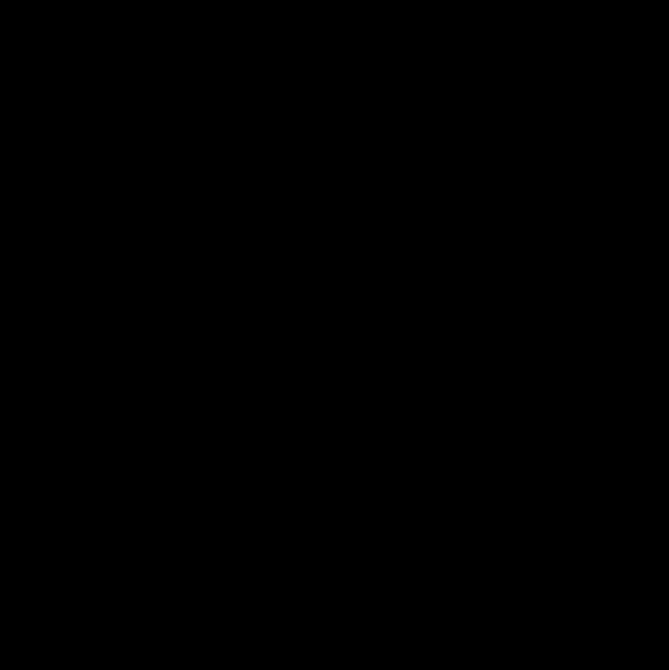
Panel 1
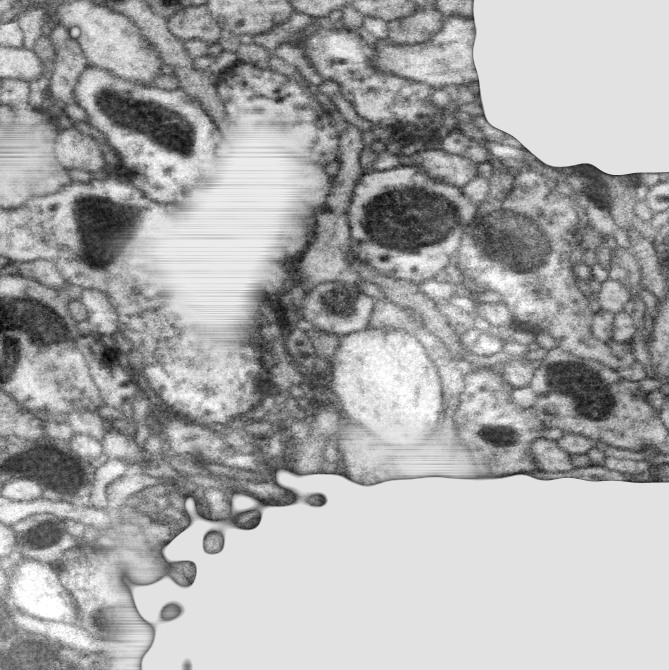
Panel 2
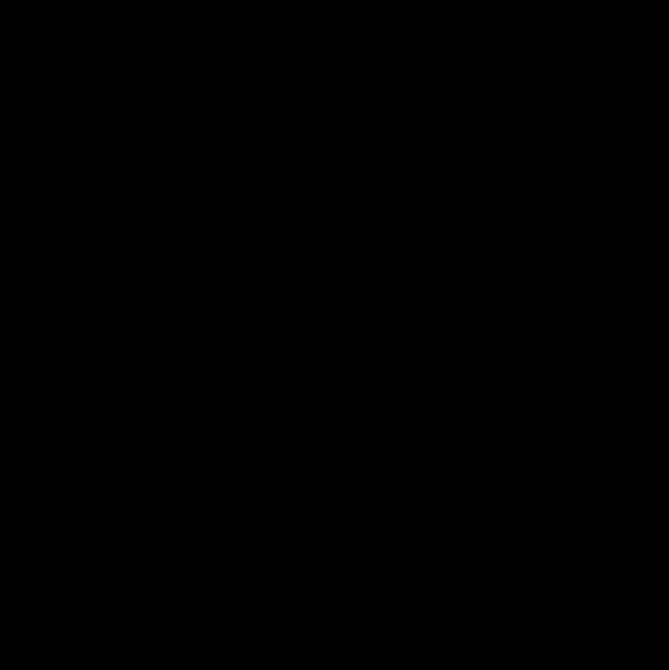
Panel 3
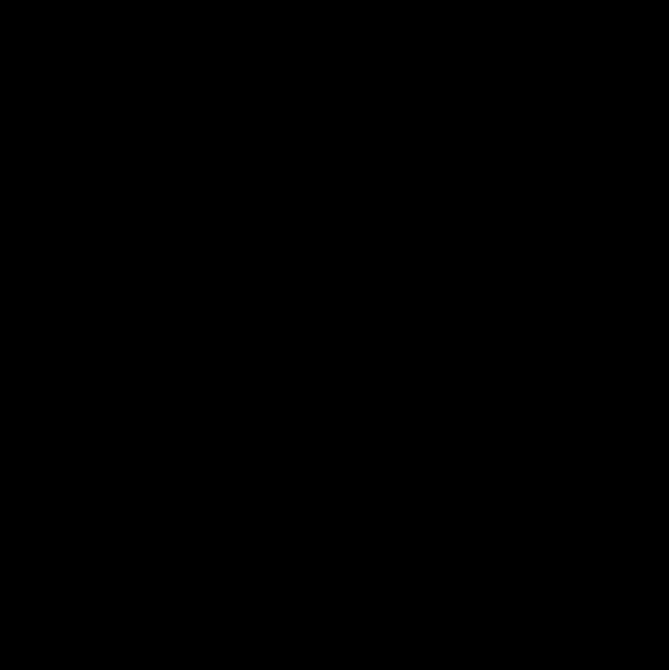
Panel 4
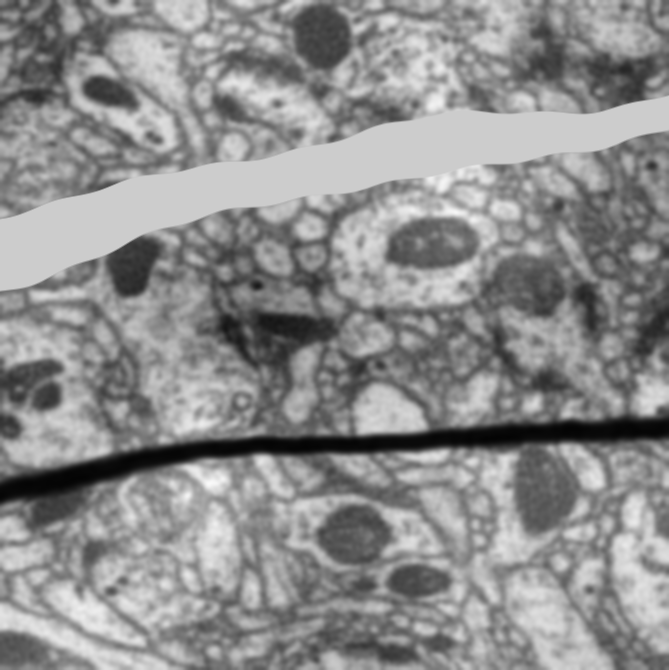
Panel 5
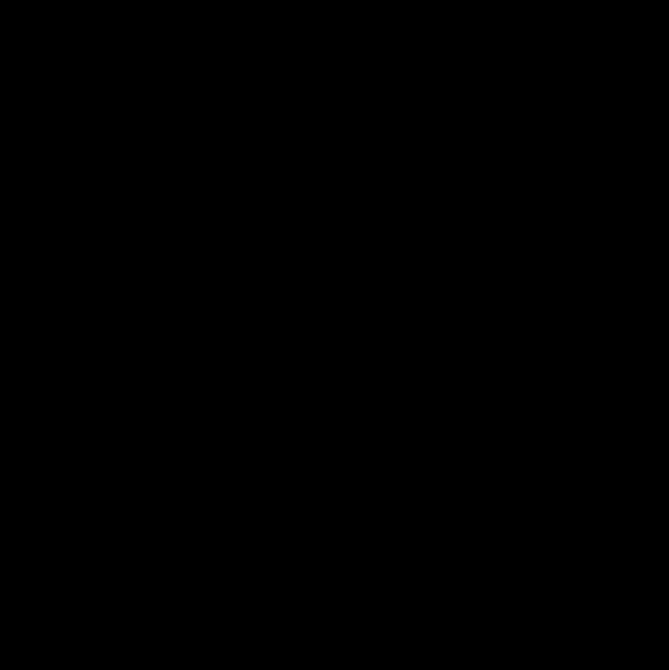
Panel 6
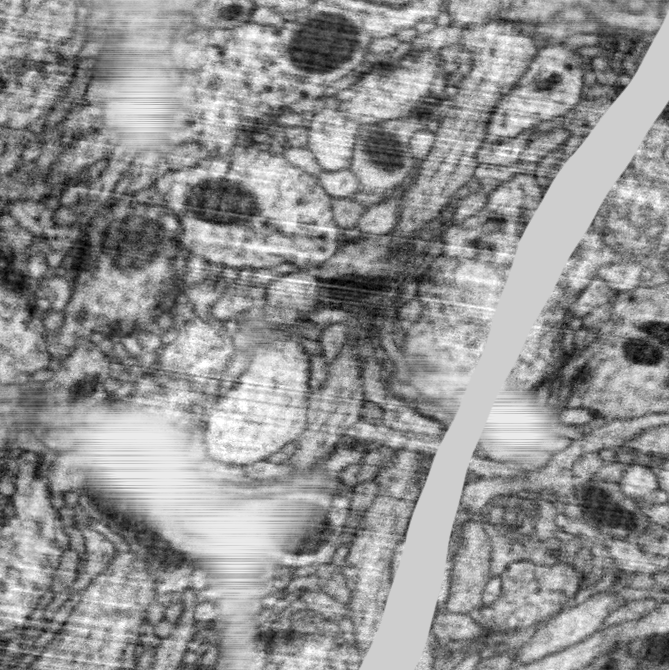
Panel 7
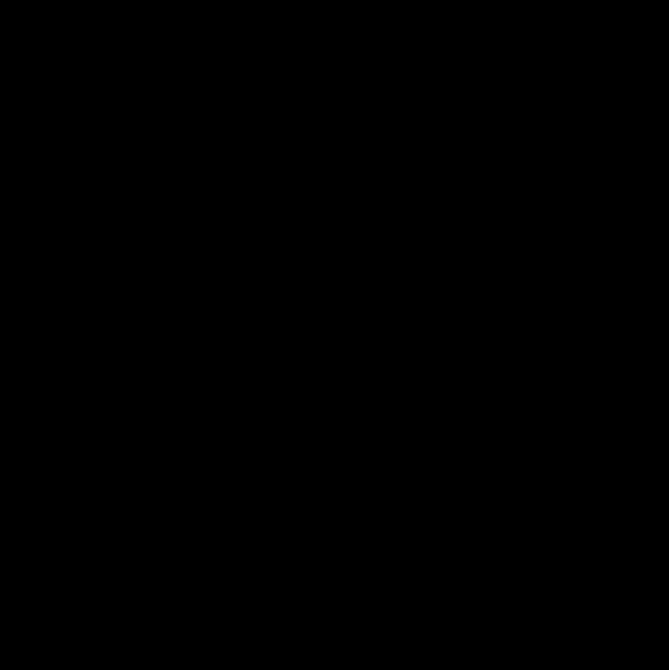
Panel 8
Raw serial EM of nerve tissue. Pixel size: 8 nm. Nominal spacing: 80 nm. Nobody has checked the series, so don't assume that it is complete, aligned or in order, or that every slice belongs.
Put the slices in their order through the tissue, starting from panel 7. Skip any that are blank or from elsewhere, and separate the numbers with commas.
7, 5, 2

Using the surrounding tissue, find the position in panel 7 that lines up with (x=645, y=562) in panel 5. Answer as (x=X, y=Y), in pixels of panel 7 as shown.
(x=23, y=547)

